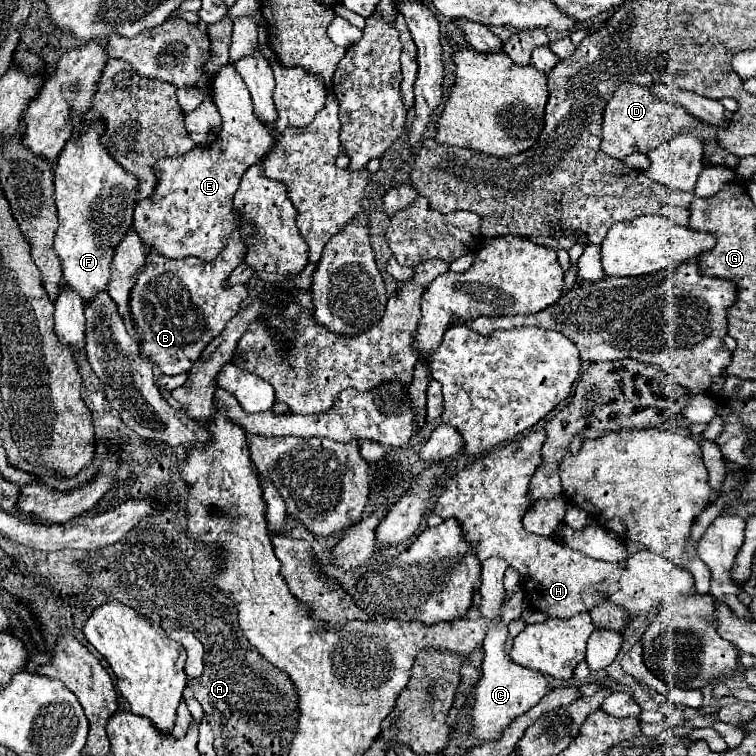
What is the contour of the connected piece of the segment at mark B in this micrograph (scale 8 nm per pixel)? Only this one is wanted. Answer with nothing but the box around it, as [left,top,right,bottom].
[128,209,252,375]

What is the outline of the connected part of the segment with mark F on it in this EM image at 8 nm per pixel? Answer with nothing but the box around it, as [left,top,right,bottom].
[54,123,138,301]

